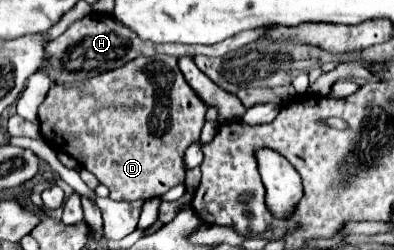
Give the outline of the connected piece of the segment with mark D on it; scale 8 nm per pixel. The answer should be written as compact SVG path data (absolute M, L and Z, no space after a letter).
M139 56L135 58L133 62L127 62L125 66L117 68L117 70L109 70L105 74L99 74L97 78L91 78L91 80L85 80L77 86L61 86L61 84L53 84L45 96L45 100L41 102L39 106L39 126L41 126L41 134L45 138L45 142L55 150L55 152L63 152L63 154L69 154L71 158L75 158L77 162L83 164L83 168L87 168L89 172L93 172L101 184L105 184L111 192L109 198L113 200L121 200L121 202L133 202L133 200L149 200L149 198L155 198L155 196L163 196L167 190L171 190L173 186L181 184L185 180L185 168L183 168L183 152L187 146L191 146L199 134L201 134L201 128L205 124L205 112L207 112L207 106L205 102L201 102L195 94L195 90L185 82L181 70L177 68L177 58L173 56L151 56L151 58L145 58L145 56Z

